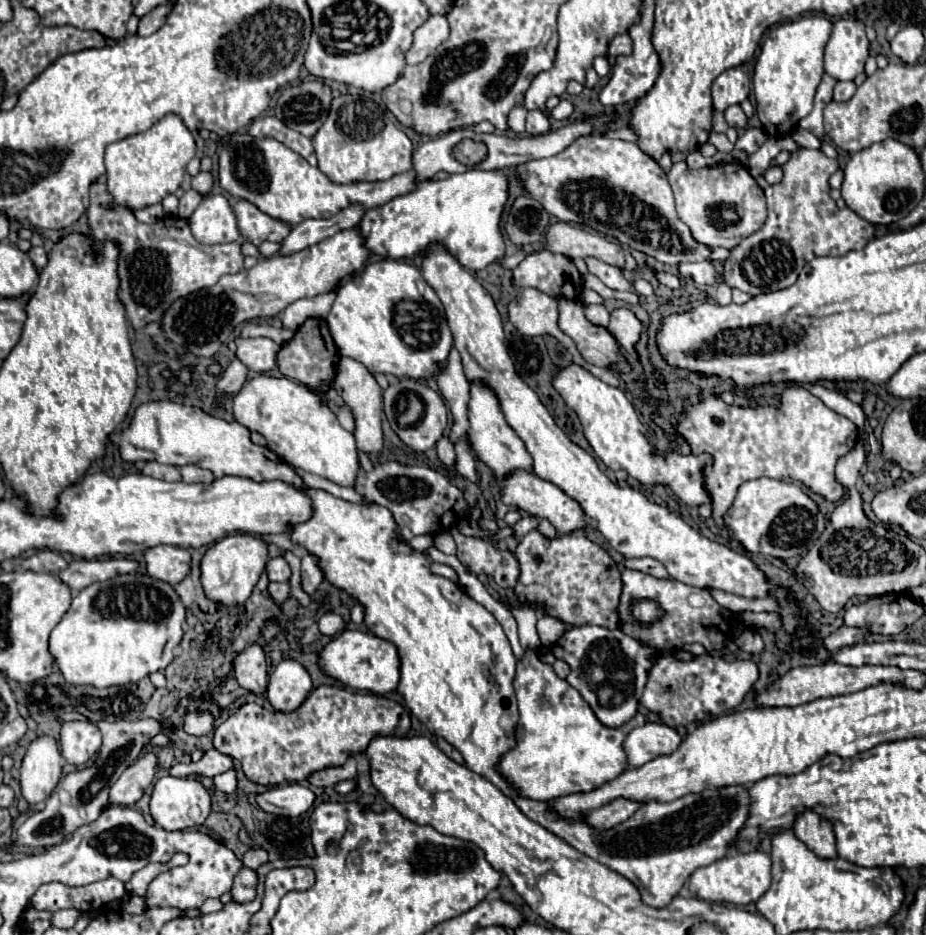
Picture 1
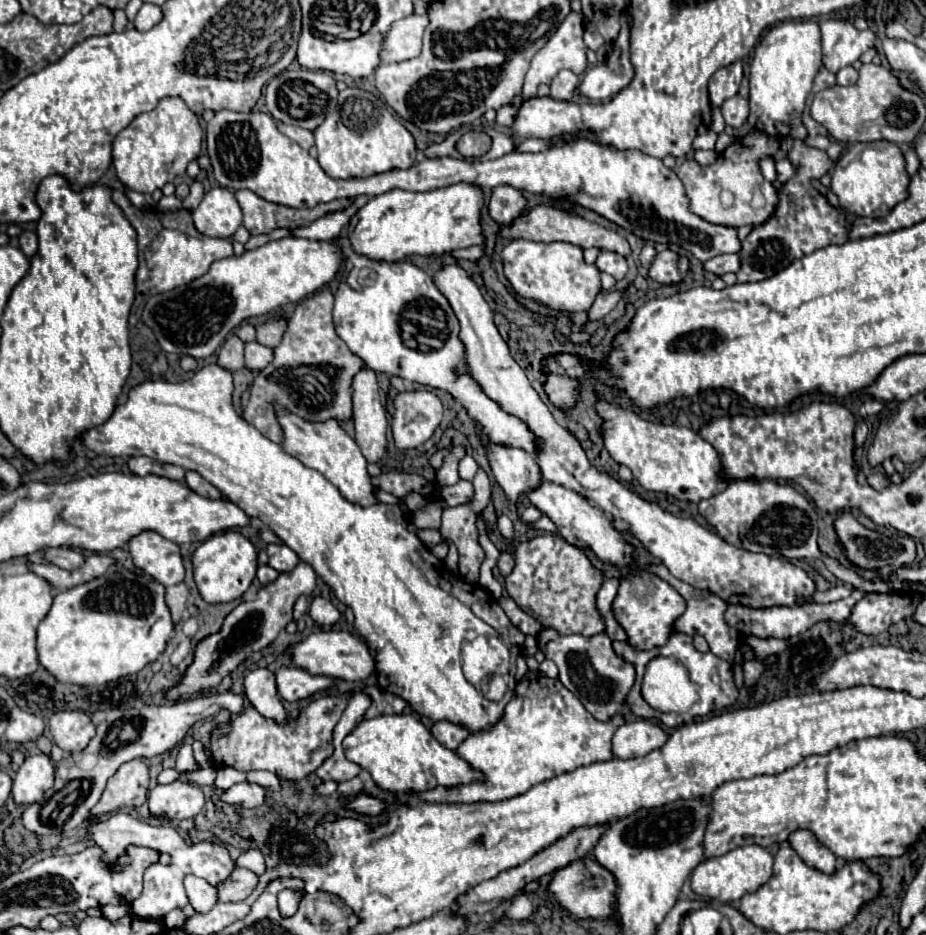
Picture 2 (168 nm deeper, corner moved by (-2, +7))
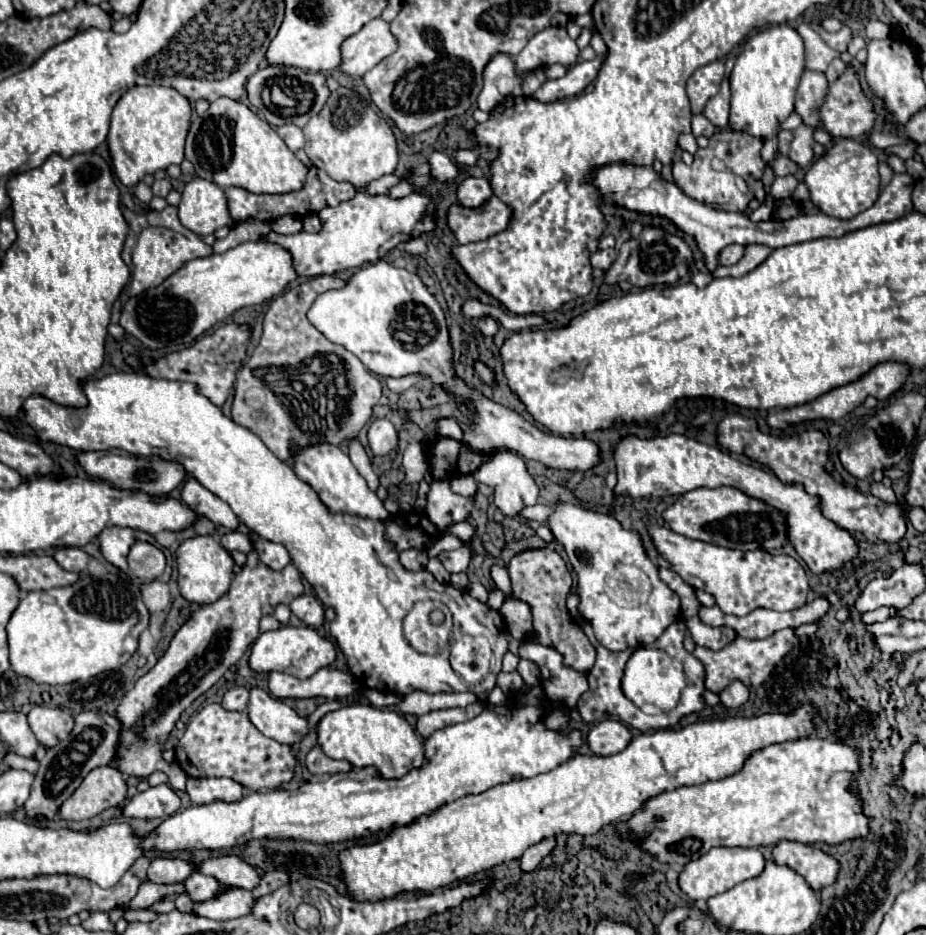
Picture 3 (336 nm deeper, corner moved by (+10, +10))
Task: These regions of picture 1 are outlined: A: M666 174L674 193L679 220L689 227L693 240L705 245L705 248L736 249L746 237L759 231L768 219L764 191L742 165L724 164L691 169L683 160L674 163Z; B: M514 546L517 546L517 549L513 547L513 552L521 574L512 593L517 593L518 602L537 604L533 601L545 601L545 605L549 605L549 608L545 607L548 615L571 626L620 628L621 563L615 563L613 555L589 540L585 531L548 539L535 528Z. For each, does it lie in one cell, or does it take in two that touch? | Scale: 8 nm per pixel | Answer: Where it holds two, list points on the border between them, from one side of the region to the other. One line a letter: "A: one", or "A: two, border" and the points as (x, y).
A: one
B: one

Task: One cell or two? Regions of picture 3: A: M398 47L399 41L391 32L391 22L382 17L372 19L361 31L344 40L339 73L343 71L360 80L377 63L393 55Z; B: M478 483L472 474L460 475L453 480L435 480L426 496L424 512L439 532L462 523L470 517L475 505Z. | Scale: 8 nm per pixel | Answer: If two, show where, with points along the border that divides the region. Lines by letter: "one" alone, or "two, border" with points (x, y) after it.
A: one
B: two, border (449, 481), (449, 487), (456, 494), (474, 495)

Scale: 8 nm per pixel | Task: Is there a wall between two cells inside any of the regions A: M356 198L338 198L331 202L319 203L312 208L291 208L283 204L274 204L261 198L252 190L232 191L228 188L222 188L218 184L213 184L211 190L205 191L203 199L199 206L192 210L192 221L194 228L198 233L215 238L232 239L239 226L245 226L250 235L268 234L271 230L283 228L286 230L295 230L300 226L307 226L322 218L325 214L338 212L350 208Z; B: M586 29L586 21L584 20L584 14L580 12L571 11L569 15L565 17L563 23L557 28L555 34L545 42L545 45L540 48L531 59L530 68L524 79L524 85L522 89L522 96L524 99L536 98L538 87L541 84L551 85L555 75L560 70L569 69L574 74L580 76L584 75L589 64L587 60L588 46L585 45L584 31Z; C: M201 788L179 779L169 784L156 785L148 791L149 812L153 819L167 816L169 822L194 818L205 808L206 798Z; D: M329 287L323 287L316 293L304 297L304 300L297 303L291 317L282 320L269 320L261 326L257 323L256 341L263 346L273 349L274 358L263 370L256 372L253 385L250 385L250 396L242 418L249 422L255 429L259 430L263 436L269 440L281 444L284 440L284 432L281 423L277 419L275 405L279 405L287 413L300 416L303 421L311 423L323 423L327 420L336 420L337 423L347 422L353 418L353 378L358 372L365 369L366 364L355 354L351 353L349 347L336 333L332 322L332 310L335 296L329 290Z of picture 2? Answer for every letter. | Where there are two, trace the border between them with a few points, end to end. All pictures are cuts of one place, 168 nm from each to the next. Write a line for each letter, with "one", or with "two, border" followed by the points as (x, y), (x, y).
A: two, border (234, 191), (234, 196), (241, 211), (242, 224)
B: one
C: one
D: two, border (288, 319), (282, 338), (274, 349)

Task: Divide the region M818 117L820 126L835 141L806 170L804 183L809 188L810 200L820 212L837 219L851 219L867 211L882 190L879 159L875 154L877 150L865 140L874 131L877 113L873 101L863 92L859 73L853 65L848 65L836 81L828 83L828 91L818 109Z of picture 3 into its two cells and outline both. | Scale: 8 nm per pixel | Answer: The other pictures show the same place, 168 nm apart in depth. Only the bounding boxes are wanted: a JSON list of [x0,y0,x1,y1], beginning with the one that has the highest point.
[[818,65,877,141],[804,138,882,219]]

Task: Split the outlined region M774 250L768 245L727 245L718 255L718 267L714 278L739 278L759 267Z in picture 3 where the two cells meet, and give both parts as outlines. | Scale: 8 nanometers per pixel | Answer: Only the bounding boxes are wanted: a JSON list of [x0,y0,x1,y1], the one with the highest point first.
[[712,243,774,277],[718,245,745,267]]

